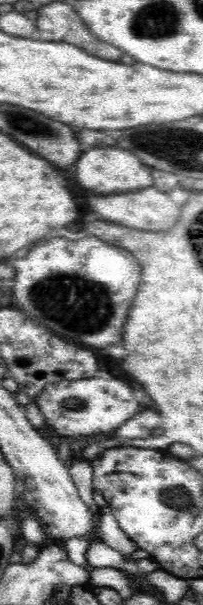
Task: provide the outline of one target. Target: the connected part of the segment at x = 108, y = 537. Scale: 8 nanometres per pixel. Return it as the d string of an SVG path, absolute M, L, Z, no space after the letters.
M99 506L99 536L110 547L122 554L126 560L133 560L131 555L138 549L137 545L121 530L112 510L106 506Z

